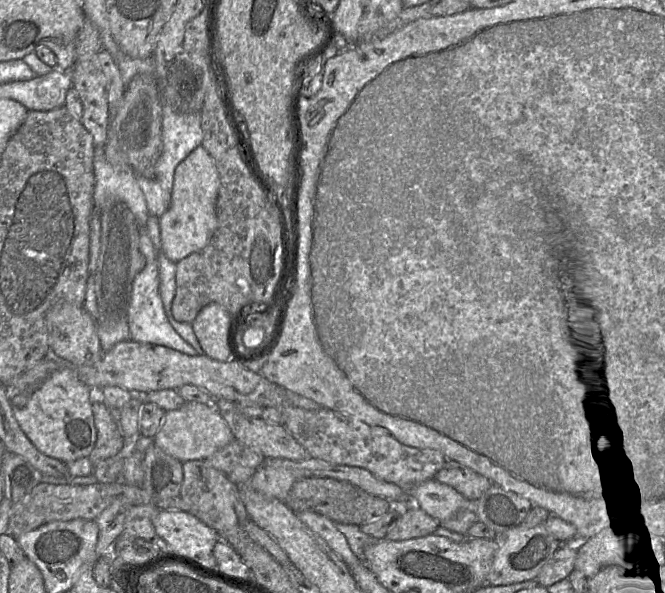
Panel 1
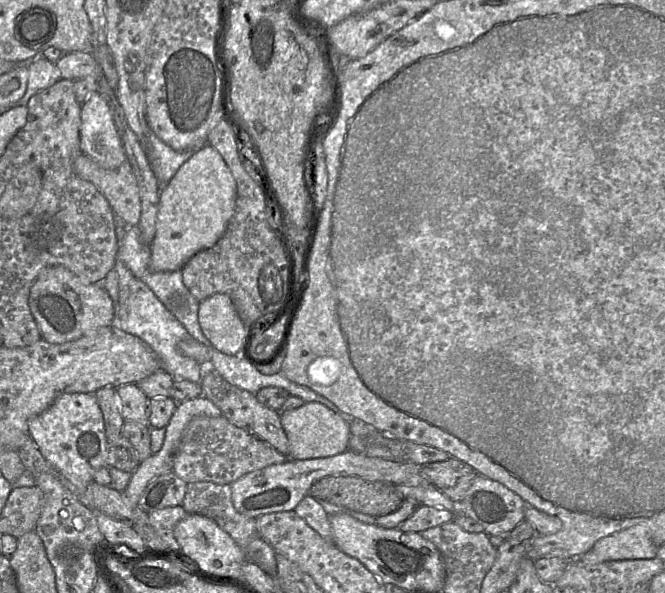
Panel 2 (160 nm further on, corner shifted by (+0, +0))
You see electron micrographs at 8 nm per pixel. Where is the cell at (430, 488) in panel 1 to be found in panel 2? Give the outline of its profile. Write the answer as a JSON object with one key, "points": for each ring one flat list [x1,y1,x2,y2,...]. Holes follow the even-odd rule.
{"points":[[351,450,313,459,288,459,283,463,245,474,231,485,232,502,237,511,258,518,265,514,293,511,299,502,309,494,311,486,327,476,355,476,369,481,387,482,393,485,420,486,428,484,418,466,381,458,368,457]]}

